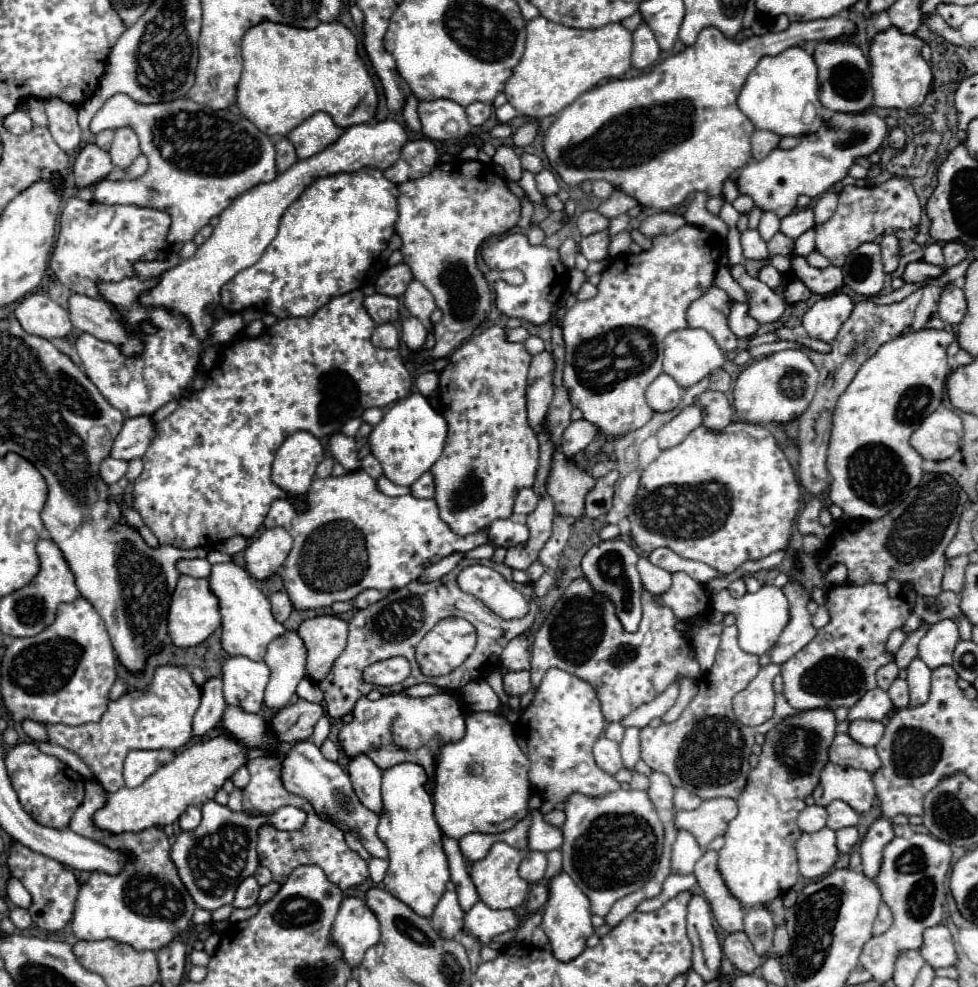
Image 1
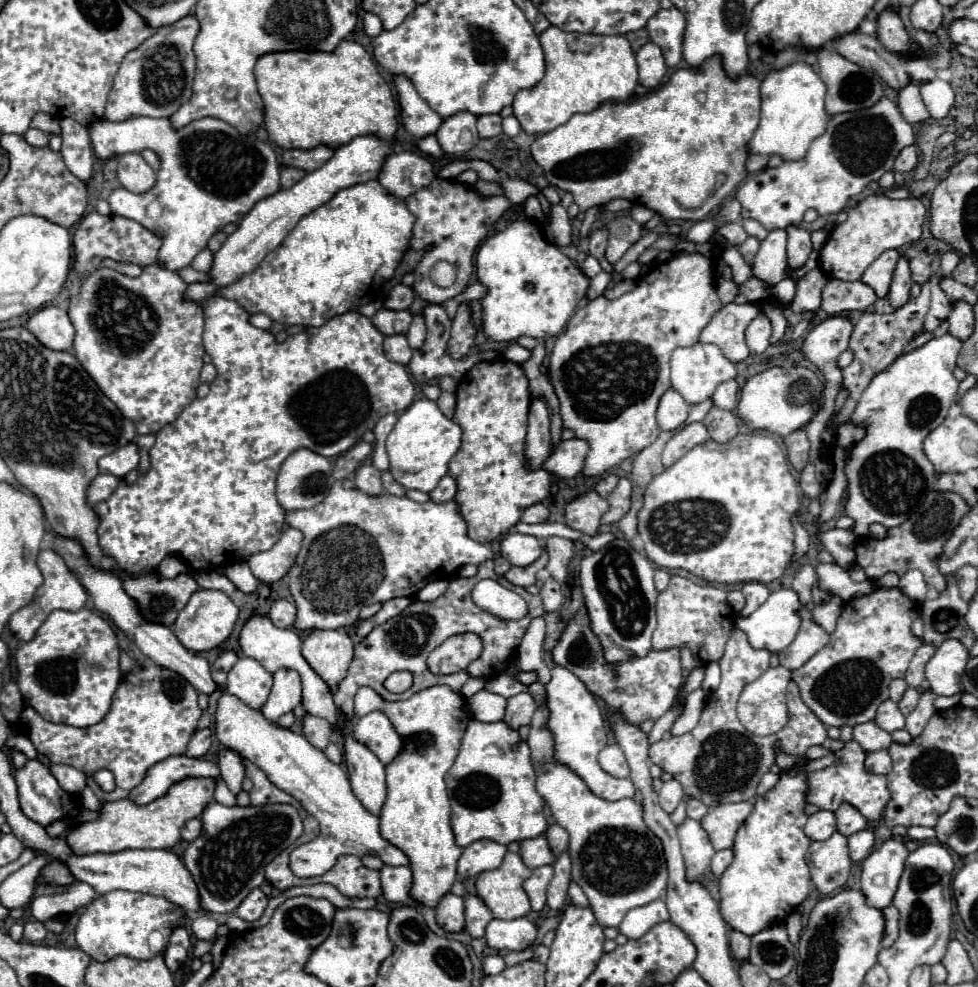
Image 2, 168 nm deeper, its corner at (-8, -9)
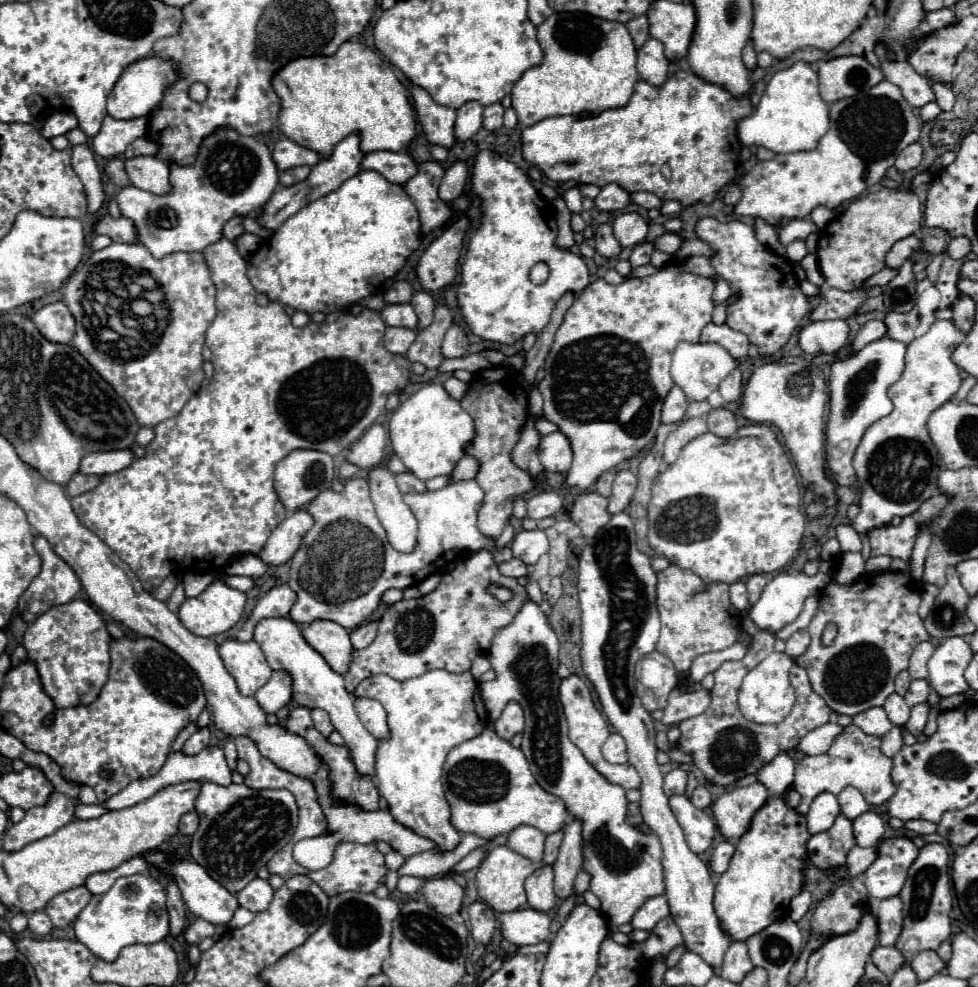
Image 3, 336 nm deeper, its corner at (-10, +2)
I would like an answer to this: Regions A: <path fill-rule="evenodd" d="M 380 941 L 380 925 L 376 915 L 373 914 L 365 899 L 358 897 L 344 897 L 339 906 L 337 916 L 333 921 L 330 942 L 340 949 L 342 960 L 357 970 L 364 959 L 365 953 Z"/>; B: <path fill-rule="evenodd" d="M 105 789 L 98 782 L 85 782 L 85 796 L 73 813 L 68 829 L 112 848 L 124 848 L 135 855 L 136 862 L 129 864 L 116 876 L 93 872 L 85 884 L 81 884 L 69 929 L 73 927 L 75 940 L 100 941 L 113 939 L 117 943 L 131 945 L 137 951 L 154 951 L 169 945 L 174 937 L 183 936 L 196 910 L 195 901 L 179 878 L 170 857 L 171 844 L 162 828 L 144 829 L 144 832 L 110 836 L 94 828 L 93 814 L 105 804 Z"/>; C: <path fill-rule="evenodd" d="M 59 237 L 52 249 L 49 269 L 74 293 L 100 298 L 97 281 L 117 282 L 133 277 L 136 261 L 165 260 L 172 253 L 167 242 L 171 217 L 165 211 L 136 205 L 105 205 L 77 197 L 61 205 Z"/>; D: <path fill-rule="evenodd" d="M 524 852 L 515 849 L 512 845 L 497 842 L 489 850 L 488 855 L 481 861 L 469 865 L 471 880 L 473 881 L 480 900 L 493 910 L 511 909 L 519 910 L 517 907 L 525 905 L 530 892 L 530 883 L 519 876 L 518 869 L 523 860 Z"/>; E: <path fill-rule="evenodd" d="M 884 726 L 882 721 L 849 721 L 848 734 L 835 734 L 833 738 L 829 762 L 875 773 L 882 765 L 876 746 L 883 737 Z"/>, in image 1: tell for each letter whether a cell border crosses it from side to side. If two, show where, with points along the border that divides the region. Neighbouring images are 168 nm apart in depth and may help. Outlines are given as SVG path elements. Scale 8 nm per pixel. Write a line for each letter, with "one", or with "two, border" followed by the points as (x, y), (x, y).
A: one
B: one
C: one
D: one
E: two, border (848, 733), (861, 744), (875, 746)

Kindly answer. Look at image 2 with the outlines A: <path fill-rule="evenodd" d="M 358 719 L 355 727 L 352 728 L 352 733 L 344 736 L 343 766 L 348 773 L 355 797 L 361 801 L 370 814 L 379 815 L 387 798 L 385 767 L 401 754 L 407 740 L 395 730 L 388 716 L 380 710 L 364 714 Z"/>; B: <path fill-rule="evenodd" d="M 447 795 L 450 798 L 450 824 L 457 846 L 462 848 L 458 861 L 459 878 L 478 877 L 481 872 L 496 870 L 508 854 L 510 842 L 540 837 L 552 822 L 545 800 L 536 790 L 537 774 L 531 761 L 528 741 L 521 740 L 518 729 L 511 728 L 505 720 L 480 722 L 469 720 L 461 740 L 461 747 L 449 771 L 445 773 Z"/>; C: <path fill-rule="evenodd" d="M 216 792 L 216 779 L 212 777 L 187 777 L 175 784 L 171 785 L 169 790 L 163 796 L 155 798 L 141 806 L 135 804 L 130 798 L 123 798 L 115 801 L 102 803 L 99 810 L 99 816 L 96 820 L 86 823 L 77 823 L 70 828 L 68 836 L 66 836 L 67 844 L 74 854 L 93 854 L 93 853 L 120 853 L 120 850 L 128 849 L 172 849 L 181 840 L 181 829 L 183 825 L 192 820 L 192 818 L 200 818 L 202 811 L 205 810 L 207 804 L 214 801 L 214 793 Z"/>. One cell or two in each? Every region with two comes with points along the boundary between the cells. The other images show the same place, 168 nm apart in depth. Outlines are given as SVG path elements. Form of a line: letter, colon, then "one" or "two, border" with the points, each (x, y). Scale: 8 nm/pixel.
A: two, border (351, 734), (363, 743), (385, 766)
B: two, border (506, 845), (494, 840), (476, 839), (462, 849)
C: one

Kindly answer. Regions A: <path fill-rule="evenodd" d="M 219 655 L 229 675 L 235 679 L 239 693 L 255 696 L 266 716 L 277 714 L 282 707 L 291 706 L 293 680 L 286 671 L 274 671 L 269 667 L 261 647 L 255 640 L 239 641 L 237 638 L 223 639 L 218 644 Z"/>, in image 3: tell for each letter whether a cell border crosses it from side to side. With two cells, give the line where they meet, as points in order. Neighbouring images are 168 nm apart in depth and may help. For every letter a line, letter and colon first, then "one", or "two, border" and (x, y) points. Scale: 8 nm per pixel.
A: two, border (274, 671), (255, 692), (255, 695)

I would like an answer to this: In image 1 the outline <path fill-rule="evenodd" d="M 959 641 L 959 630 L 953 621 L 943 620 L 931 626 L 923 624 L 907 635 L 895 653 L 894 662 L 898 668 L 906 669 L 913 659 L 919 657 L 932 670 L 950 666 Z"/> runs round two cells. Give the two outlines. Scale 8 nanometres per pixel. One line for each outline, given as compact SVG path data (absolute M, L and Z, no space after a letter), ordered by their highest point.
M950 620L939 621L929 626L918 646L918 657L929 669L950 666L955 646L960 641L957 624Z
M927 624L921 625L916 631L912 631L905 638L901 648L895 653L895 664L900 669L908 668L908 665L918 657L918 646L921 638L926 635L929 626Z

